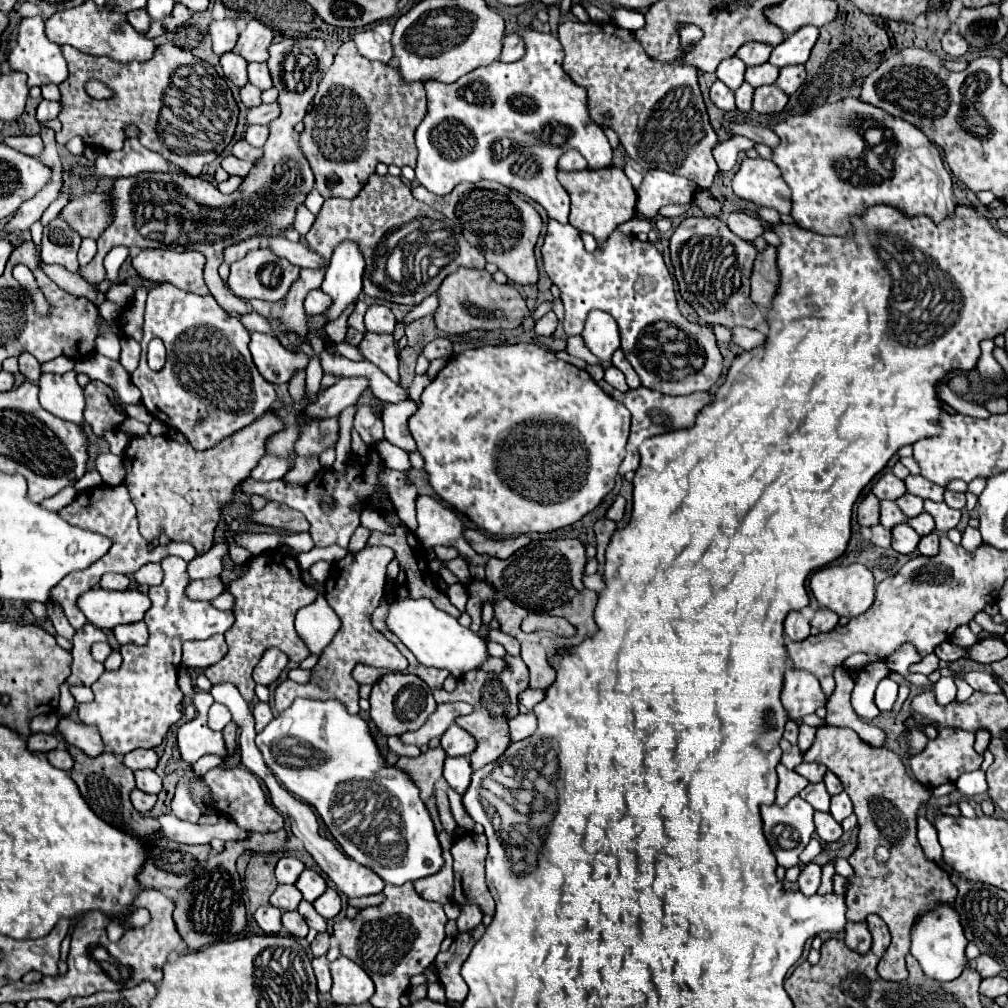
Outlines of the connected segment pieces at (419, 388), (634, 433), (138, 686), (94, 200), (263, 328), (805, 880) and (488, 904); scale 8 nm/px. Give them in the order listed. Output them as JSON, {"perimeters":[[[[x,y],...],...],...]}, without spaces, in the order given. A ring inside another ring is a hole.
{"perimeters":[[[[425,374],[425,376],[415,376],[415,380],[413,380],[411,386],[407,388],[407,390],[409,390],[409,398],[419,398],[421,392],[423,392],[423,388],[429,386],[429,382],[431,382],[431,378],[429,378],[427,374]]],[[[601,380],[599,386],[609,396],[613,396],[621,404],[625,404],[627,410],[631,412],[631,436],[629,436],[629,442],[627,442],[625,460],[619,466],[619,474],[625,474],[629,470],[637,470],[639,468],[637,446],[645,438],[651,438],[651,436],[657,436],[657,434],[665,434],[665,432],[671,432],[671,430],[679,430],[679,428],[691,428],[695,424],[697,412],[711,400],[711,394],[707,394],[707,392],[695,392],[695,394],[689,394],[689,396],[665,396],[665,394],[653,392],[653,390],[645,388],[645,386],[641,386],[637,390],[627,390],[627,392],[613,390],[613,386],[609,386],[605,380]]],[[[167,556],[161,566],[165,574],[163,584],[149,588],[153,604],[143,618],[151,634],[149,642],[145,646],[121,646],[121,668],[115,672],[103,672],[103,676],[91,686],[95,700],[79,704],[79,720],[83,724],[97,726],[107,752],[121,756],[137,748],[161,746],[167,730],[181,718],[179,704],[183,702],[183,692],[177,686],[181,644],[185,640],[207,640],[213,634],[225,634],[235,622],[231,612],[217,610],[211,602],[199,602],[185,596],[185,588],[191,578],[183,558]]],[[[87,192],[73,198],[63,210],[61,218],[81,234],[81,238],[97,240],[105,226],[113,220],[113,210],[109,210],[109,192]]],[[[249,312],[249,314],[245,314],[245,316],[239,316],[239,320],[241,320],[241,324],[243,324],[247,330],[273,334],[273,328],[269,326],[269,322],[265,322],[265,318],[261,318],[257,312]]],[[[811,862],[811,864],[805,864],[805,866],[801,868],[799,880],[797,880],[797,884],[799,884],[801,892],[806,896],[811,896],[811,894],[815,894],[815,892],[817,892],[820,883],[821,866],[817,866],[815,862]]],[[[467,832],[467,836],[459,836],[453,842],[451,854],[453,854],[453,872],[457,878],[461,878],[465,902],[481,906],[483,914],[493,914],[495,900],[485,884],[487,838],[483,834]]]]}

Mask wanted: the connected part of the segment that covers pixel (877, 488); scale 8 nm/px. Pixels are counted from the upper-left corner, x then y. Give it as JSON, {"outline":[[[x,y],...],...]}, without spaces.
{"outline":[[[885,474],[873,486],[873,494],[879,500],[897,500],[897,498],[901,498],[905,494],[905,482],[899,480],[893,474]]]}

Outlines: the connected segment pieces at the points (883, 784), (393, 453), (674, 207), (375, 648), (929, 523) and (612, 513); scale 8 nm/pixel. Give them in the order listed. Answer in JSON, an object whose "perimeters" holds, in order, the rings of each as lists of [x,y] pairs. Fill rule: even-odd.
{"perimeters":[[[[819,726],[817,728],[817,736],[813,746],[803,754],[805,762],[817,762],[817,764],[825,764],[833,774],[839,776],[839,780],[845,786],[845,792],[849,794],[853,808],[855,808],[855,816],[857,816],[857,824],[859,824],[859,838],[857,838],[857,850],[847,858],[847,862],[851,864],[851,868],[855,870],[855,876],[849,878],[849,886],[845,892],[845,902],[847,902],[847,920],[851,922],[863,922],[869,914],[877,914],[879,918],[883,918],[889,926],[891,932],[891,946],[887,948],[887,952],[883,954],[877,972],[881,978],[891,980],[891,982],[901,982],[907,978],[907,968],[905,968],[905,956],[909,954],[909,946],[911,946],[911,930],[915,926],[915,922],[925,914],[931,912],[939,902],[941,904],[953,904],[955,896],[957,896],[957,888],[951,882],[949,874],[939,868],[935,862],[929,862],[917,842],[917,810],[921,806],[921,802],[929,800],[931,792],[921,786],[917,780],[911,780],[901,758],[887,750],[887,748],[873,748],[869,744],[865,744],[857,732],[849,730],[849,728],[837,728],[837,726]],[[877,846],[887,846],[889,848],[889,860],[885,864],[877,862]]],[[[381,442],[379,444],[379,454],[385,462],[387,468],[393,468],[393,470],[401,470],[401,472],[407,472],[411,468],[411,462],[409,462],[409,454],[389,442]]],[[[692,201],[685,205],[678,205],[678,204],[668,204],[666,206],[663,206],[659,212],[658,216],[667,217],[667,218],[673,218],[676,216],[683,215],[686,210],[692,205]]],[[[365,546],[359,552],[349,552],[343,560],[331,566],[331,574],[325,582],[325,598],[329,606],[341,618],[341,628],[323,650],[317,666],[313,668],[309,684],[297,684],[285,680],[275,690],[275,708],[279,712],[287,710],[297,696],[313,700],[341,700],[351,714],[359,714],[359,684],[353,680],[351,672],[357,664],[367,664],[373,668],[387,668],[391,672],[403,672],[407,668],[405,656],[371,626],[371,614],[379,606],[385,594],[387,564],[393,560],[393,550],[387,546]]],[[[923,512],[923,514],[919,514],[919,516],[911,518],[911,520],[907,520],[907,524],[911,528],[915,528],[915,532],[919,536],[927,536],[927,534],[931,534],[935,530],[935,520],[927,512]]],[[[617,496],[617,498],[615,498],[615,502],[611,504],[611,508],[607,510],[607,514],[605,514],[605,516],[617,522],[617,520],[621,520],[621,518],[623,518],[623,512],[625,512],[625,498],[623,498],[623,496]]]]}

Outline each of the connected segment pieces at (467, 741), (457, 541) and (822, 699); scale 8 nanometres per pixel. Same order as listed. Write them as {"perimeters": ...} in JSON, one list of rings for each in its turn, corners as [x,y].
{"perimeters":[[[[451,724],[447,734],[441,738],[441,746],[447,756],[469,756],[477,748],[477,742],[473,742],[469,732],[461,730],[457,724]]],[[[419,496],[417,520],[419,520],[417,540],[425,548],[433,548],[437,544],[453,546],[459,552],[463,552],[473,564],[485,564],[485,556],[479,556],[463,538],[463,522],[453,508],[441,504],[431,496]]],[[[791,664],[785,670],[785,686],[781,692],[781,702],[789,718],[803,718],[813,714],[819,706],[827,704],[827,696],[821,690],[819,678],[807,670],[797,670]]]]}

